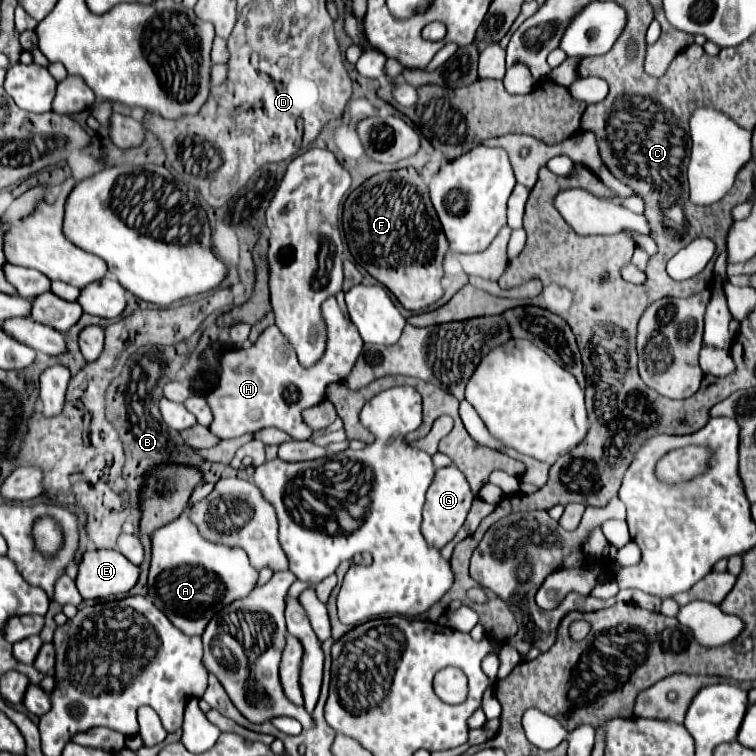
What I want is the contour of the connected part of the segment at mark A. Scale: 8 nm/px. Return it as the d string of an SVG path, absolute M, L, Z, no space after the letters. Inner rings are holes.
M187 512L175 522L151 534L151 566L147 590L153 604L187 636L201 636L207 622L229 602L243 598L255 588L257 570L249 564L241 548L227 548L207 542L195 526L191 526Z

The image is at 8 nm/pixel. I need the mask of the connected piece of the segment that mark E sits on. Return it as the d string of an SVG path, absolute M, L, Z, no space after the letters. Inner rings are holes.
M87 550L75 578L85 600L127 594L139 578L139 568L117 550Z

